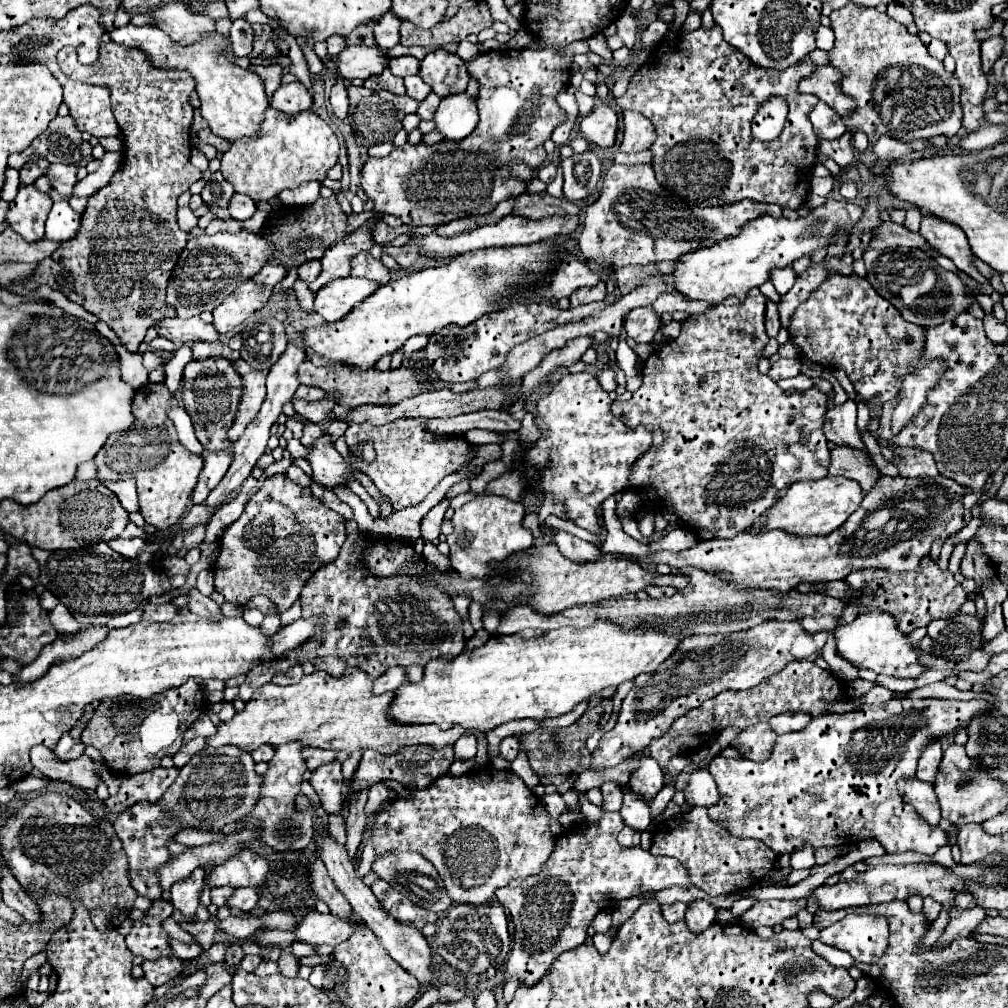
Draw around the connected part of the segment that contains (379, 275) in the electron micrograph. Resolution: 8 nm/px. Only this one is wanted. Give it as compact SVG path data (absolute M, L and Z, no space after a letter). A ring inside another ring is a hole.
M361 252L361 254L355 256L351 276L371 278L371 280L375 280L379 286L385 286L385 284L391 280L389 270L387 270L379 260L375 260L371 254L367 254L367 252Z

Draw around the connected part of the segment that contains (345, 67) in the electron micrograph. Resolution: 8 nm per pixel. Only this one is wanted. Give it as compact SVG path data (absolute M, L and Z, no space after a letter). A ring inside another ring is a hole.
M347 46L337 56L337 72L345 80L367 80L369 76L377 76L379 72L383 72L387 64L389 58L383 50L379 50L379 46Z

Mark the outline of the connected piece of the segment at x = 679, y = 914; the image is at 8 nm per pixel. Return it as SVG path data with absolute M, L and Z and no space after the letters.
M675 902L675 904L671 904L671 906L661 906L661 914L663 914L663 918L665 918L667 922L679 922L679 920L683 920L683 916L685 916L685 908L687 908L687 904Z

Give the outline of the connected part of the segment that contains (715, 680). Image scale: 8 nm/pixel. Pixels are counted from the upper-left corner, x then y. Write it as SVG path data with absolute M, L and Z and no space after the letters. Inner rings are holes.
M769 620L751 630L729 636L713 634L691 636L683 640L679 652L667 658L655 672L635 678L631 692L623 700L619 722L599 740L597 750L591 754L589 770L607 770L621 764L625 758L643 752L651 740L665 734L665 730L677 720L677 716L687 714L691 708L701 706L705 700L715 698L723 690L755 688L755 684L761 684L763 680L767 680L767 676L783 670L785 664L793 660L817 660L821 656L825 640L827 636L823 632L805 632L799 620Z

